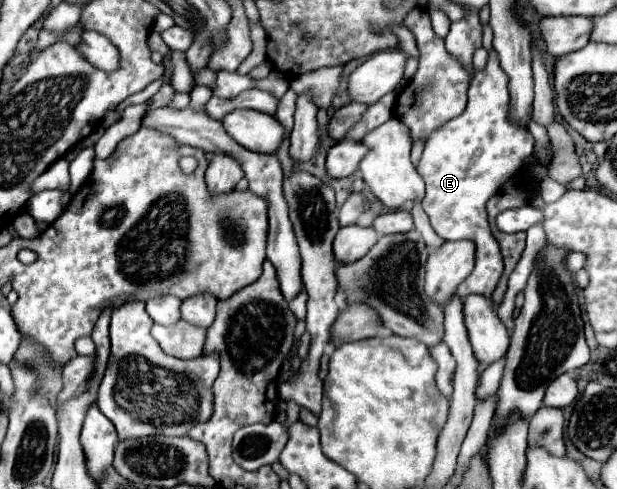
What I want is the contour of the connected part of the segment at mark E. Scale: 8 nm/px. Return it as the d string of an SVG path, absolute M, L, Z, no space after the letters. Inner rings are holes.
M491 49L487 65L473 73L465 111L429 137L417 167L427 185L423 209L429 215L435 233L447 241L469 239L475 243L475 269L459 285L459 297L465 297L467 293L483 293L485 297L491 297L503 273L503 257L497 241L491 235L485 203L495 195L495 189L499 189L499 185L503 185L511 173L517 173L523 161L533 153L535 141L531 133L525 127L521 129L507 115L507 81L509 77L501 69L497 53Z

